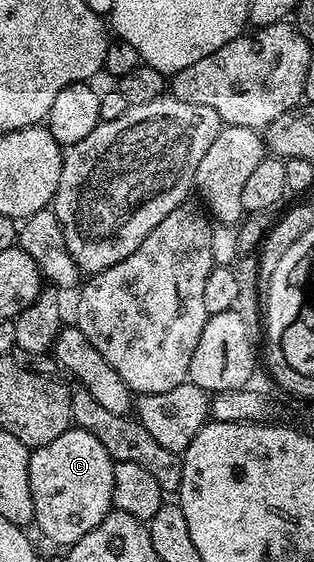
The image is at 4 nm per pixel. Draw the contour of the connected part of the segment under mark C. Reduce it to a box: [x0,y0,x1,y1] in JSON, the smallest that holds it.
[30,427,114,546]

